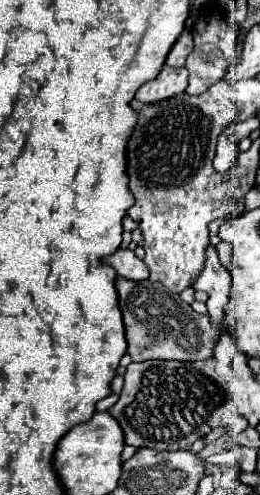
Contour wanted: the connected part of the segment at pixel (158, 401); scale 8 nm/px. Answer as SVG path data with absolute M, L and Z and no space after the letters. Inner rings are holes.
M142 361L132 363L124 375L124 389L108 413L124 431L126 445L152 447L156 451L190 449L194 441L208 435L210 415L220 407L228 393L214 371L216 361Z

